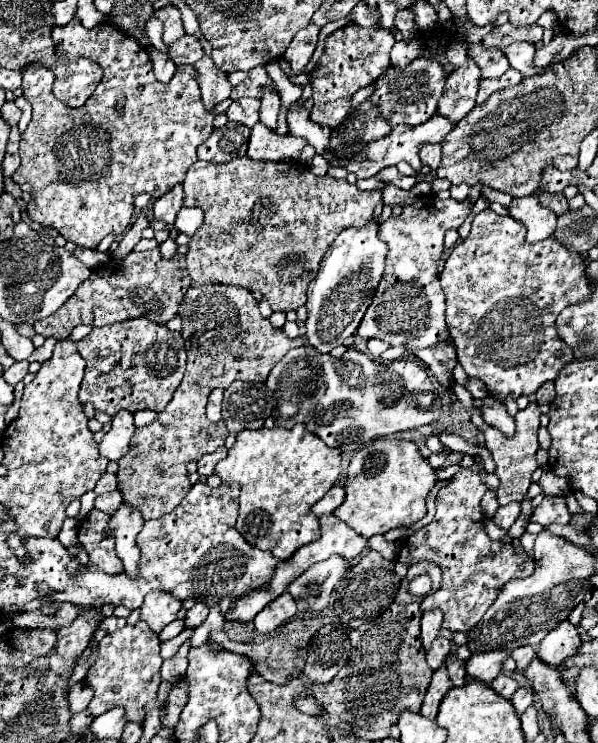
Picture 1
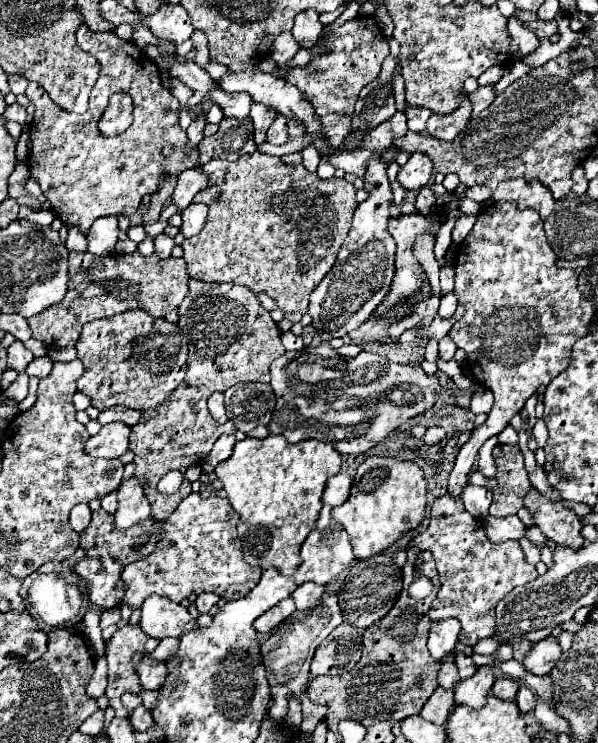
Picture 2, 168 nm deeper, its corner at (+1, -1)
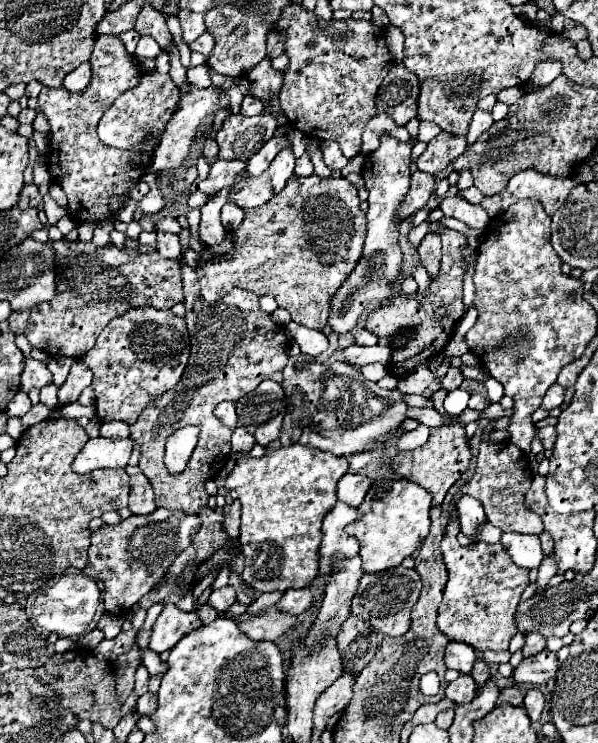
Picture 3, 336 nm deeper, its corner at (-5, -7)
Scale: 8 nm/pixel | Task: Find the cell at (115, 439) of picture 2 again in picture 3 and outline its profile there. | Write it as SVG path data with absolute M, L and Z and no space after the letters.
M92 438L72 462L72 472L88 474L98 468L124 468L132 454L132 440Z

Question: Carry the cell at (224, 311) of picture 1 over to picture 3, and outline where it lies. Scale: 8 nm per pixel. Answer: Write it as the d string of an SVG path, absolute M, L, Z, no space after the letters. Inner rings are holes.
M182 258L180 264L186 324L190 332L190 360L176 388L152 400L152 404L148 404L140 418L130 426L130 438L142 446L138 466L152 482L156 506L198 514L200 508L208 506L210 498L204 484L218 476L230 456L232 430L212 414L214 408L224 400L240 400L242 396L252 392L262 380L272 378L276 382L282 382L282 370L288 362L288 338L284 328L278 326L268 312L260 310L256 294L234 288L222 300L208 304L200 296L196 270L190 268ZM184 424L200 426L200 440L186 470L178 476L172 476L168 474L166 466L162 466L164 442L174 430L182 428Z

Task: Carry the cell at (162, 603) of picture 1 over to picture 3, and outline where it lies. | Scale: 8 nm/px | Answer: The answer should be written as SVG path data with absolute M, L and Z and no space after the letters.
M166 604L156 624L152 626L148 648L156 654L172 650L180 638L202 626L196 612L182 612L174 604Z

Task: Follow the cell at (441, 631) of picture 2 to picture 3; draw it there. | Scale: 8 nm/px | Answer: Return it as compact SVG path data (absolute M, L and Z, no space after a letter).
M452 642L446 648L444 654L446 666L452 670L458 670L460 674L470 674L474 662L476 662L476 650L464 642Z

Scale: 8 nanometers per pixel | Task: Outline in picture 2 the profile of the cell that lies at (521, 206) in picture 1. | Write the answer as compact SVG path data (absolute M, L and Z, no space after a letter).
M514 178L510 182L498 184L498 188L492 192L492 200L514 202L518 210L532 208L540 214L542 222L546 222L546 218L550 218L554 210L554 198L550 190L540 182L526 182L524 178Z

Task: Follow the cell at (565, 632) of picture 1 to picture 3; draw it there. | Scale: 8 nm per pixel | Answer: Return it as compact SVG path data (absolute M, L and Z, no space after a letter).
M542 650L536 656L528 656L524 658L512 672L514 682L518 684L532 684L532 686L540 686L546 684L558 670L558 660L556 654L550 650Z

